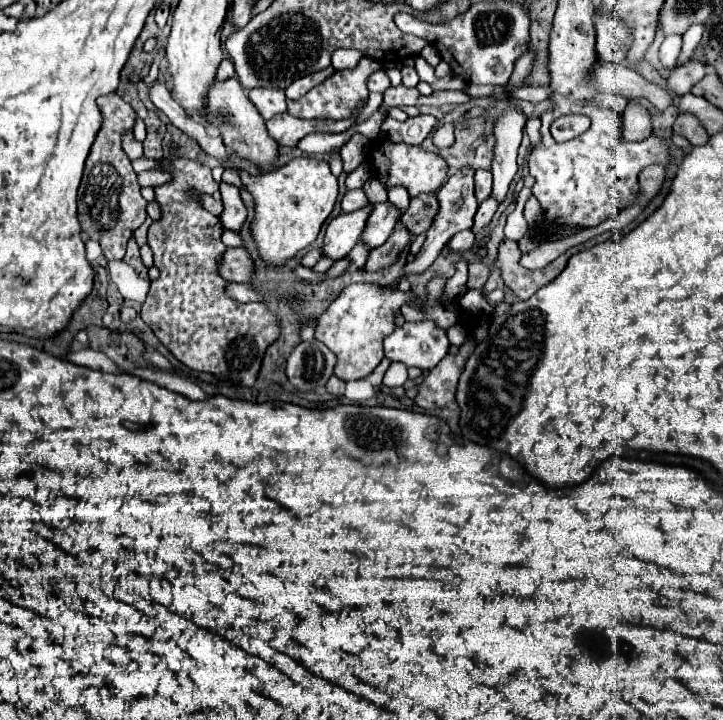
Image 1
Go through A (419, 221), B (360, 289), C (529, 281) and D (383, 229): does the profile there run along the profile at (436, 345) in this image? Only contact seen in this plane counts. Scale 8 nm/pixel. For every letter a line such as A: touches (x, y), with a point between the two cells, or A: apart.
A: apart
B: touches (383, 341)
C: apart
D: apart

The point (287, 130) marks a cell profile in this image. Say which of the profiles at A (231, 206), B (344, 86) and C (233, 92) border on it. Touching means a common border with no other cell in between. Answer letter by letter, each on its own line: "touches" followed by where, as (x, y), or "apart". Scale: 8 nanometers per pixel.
A: apart
B: touches (321, 119)
C: touches (269, 134)

